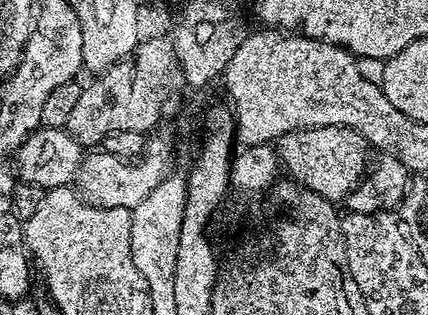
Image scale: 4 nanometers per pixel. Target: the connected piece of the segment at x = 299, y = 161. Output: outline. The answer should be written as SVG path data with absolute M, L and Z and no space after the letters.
M342 126L299 128L296 131L288 131L276 141L277 159L281 165L286 164L286 170L291 175L289 177L301 187L333 202L343 201L363 180L369 163L368 152L370 153L369 145L358 132Z

